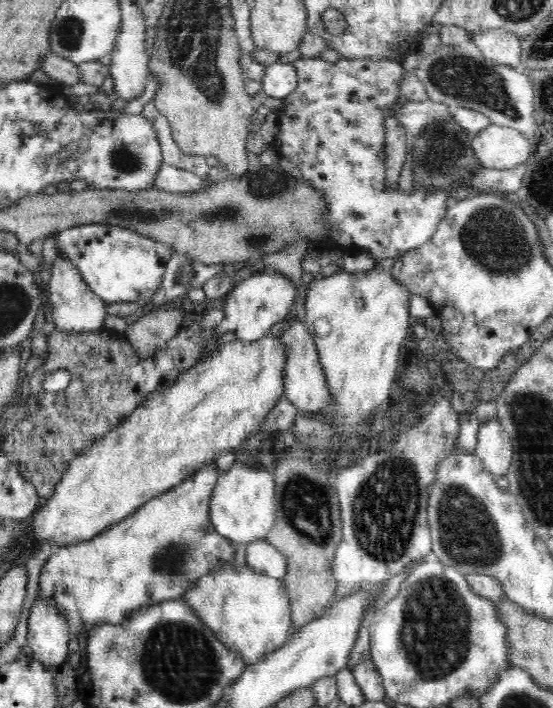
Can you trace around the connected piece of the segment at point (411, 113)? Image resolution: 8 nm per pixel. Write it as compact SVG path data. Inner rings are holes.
M428 98L418 102L401 103L396 108L394 116L404 126L409 138L422 134L426 130L426 126L430 126L438 120L453 118L453 111L446 104Z

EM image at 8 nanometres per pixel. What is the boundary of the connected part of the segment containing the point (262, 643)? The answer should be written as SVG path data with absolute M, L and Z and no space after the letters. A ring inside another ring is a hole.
M224 564L220 570L200 576L181 598L190 603L196 617L214 631L226 648L240 653L247 665L262 661L265 654L280 648L293 630L289 598L282 580L258 573L248 566Z

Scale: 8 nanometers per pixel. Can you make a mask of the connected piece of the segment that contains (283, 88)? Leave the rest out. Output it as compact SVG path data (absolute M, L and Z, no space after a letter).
M271 63L262 80L263 91L267 96L283 99L296 88L297 78L293 63Z

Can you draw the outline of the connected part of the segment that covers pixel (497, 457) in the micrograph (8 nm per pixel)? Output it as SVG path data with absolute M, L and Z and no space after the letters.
M496 417L480 424L475 455L484 469L497 478L509 472L513 462L512 441Z

